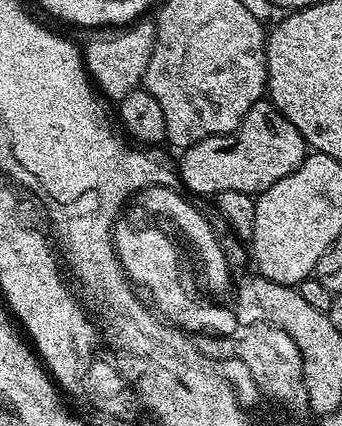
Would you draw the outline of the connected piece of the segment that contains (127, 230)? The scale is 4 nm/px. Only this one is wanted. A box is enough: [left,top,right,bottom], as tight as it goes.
[113,222,240,339]

